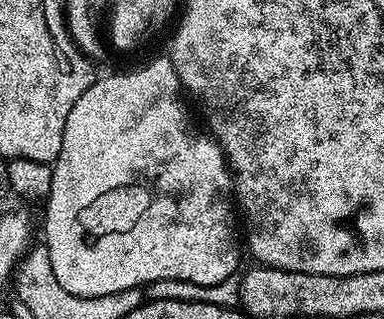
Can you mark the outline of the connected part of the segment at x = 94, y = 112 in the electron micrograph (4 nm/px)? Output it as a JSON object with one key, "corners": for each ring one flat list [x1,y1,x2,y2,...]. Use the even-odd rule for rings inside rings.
{"corners":[[162,55,155,61,147,63,143,69,134,69,131,73,114,73,111,77,99,76,94,84,76,99,76,107,68,115,68,123,64,127,64,143,60,147,60,155,53,162,52,191,44,202,46,208,46,238,44,244,50,251,52,271,56,275,56,283,64,287,74,297,99,297,112,295,116,291,147,287,156,280,187,280,188,283,202,285,224,284,231,280,238,269,238,241,240,245,240,229,234,226,234,209,236,213,236,194,234,179,226,156,217,141,209,132,197,129,190,122,190,113,182,102,184,90,174,70,169,56]]}

